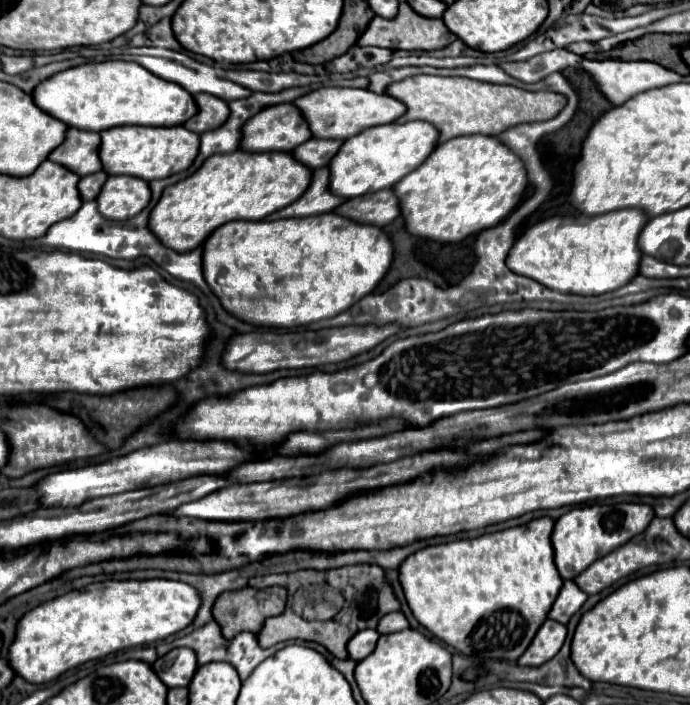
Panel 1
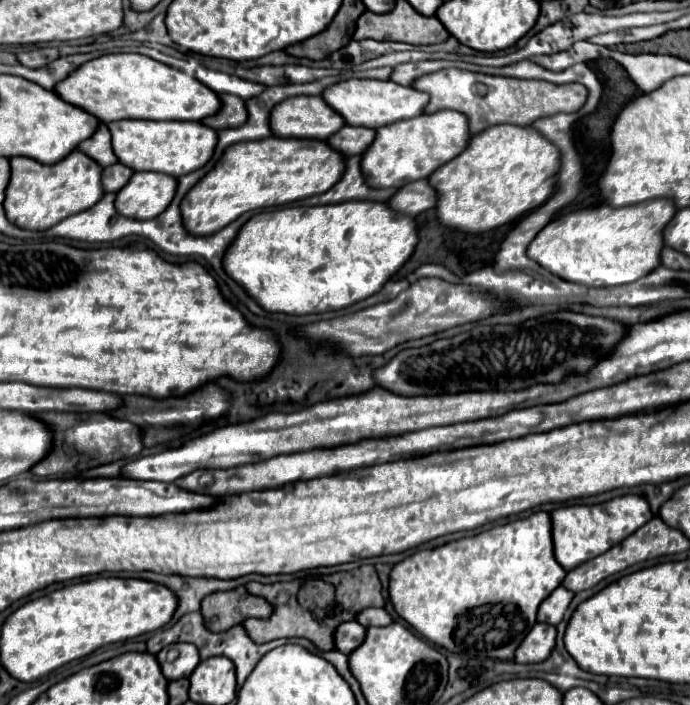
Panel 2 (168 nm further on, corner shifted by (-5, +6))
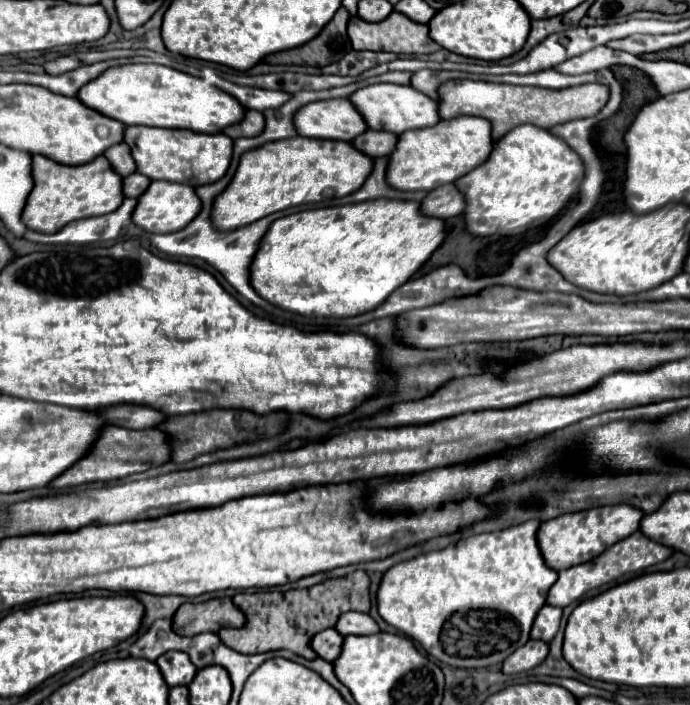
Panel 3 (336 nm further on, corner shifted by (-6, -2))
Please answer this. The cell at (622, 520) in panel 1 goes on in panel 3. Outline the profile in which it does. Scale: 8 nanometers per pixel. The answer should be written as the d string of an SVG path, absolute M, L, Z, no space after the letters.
M618 504L618 506L600 506L600 508L582 510L582 512L562 514L554 520L546 520L538 528L538 546L540 546L542 558L546 566L550 566L556 572L590 562L592 558L600 556L608 546L638 532L642 516L644 514L638 508L628 504Z

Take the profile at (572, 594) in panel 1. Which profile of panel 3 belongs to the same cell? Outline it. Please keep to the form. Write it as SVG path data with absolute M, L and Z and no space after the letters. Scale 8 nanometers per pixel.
M542 606L536 620L534 620L534 626L532 626L532 632L530 632L530 638L532 640L544 640L544 642L550 642L558 628L560 628L560 618L562 618L562 610L560 608L554 608L554 606Z

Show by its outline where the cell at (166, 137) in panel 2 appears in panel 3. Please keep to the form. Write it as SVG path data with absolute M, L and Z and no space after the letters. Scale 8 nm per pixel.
M128 126L126 144L132 146L132 154L138 164L138 172L152 180L170 180L188 186L204 186L220 180L232 158L234 140L226 134L200 134L190 130Z

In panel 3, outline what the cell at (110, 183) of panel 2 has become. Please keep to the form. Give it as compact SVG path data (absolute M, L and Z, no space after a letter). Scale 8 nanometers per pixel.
M132 174L128 178L124 178L124 196L126 198L140 198L140 194L146 192L146 188L150 186L150 178L144 174Z

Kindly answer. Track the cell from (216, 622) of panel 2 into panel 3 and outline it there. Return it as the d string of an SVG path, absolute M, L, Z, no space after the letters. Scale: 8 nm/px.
M210 598L202 604L182 604L172 618L172 630L180 636L196 636L200 632L218 632L220 628L240 626L244 626L244 614L230 598Z

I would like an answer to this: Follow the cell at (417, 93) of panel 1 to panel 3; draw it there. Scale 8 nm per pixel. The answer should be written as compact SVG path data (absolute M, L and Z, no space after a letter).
M450 80L440 86L440 118L450 120L456 116L482 116L492 122L494 140L504 138L512 128L520 124L534 124L540 128L552 128L568 120L590 118L608 102L608 86L592 82L570 86L564 90L546 90L534 86L510 86L482 80Z

